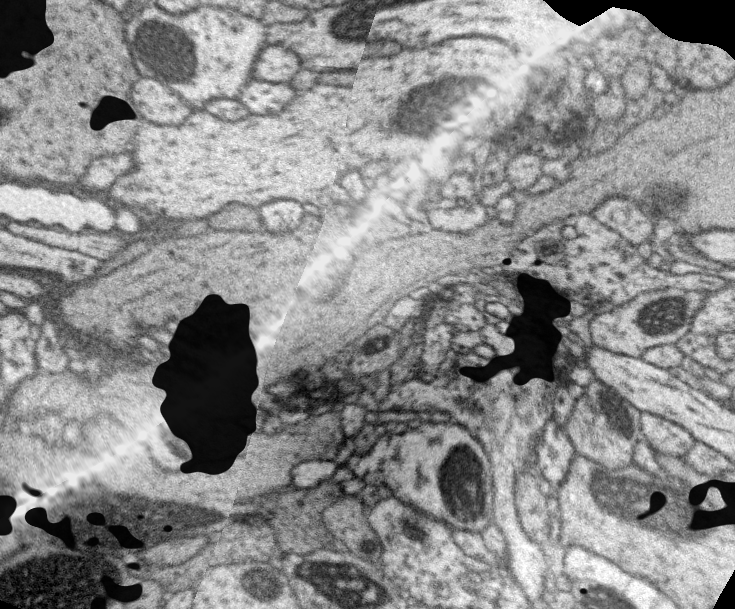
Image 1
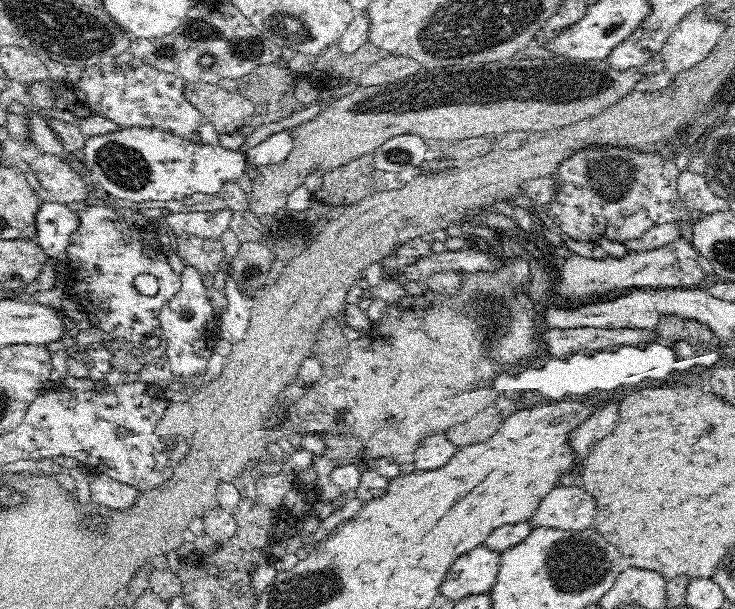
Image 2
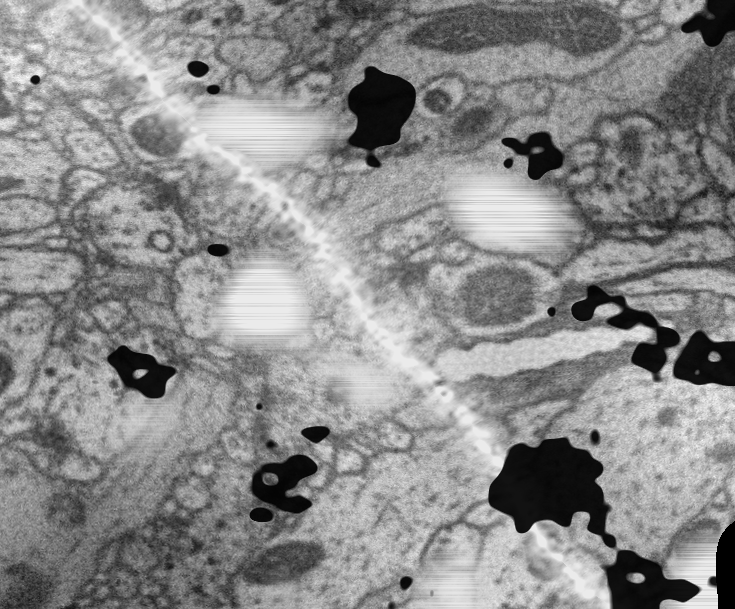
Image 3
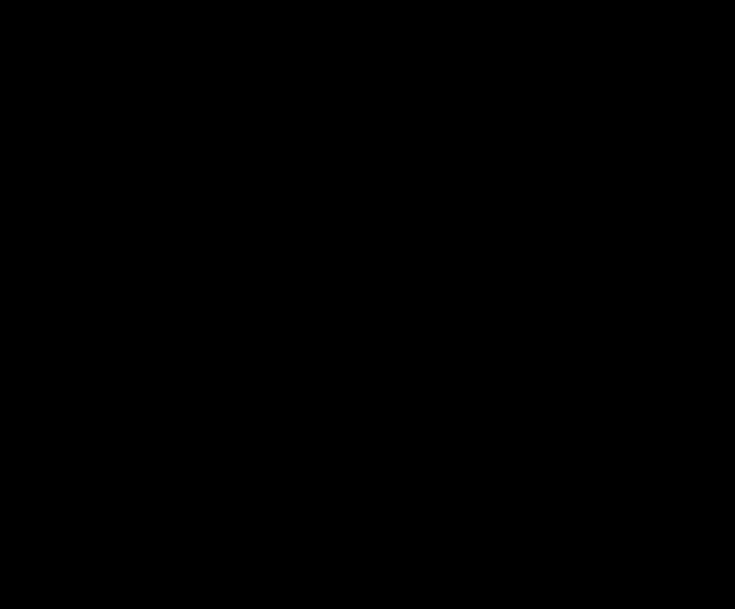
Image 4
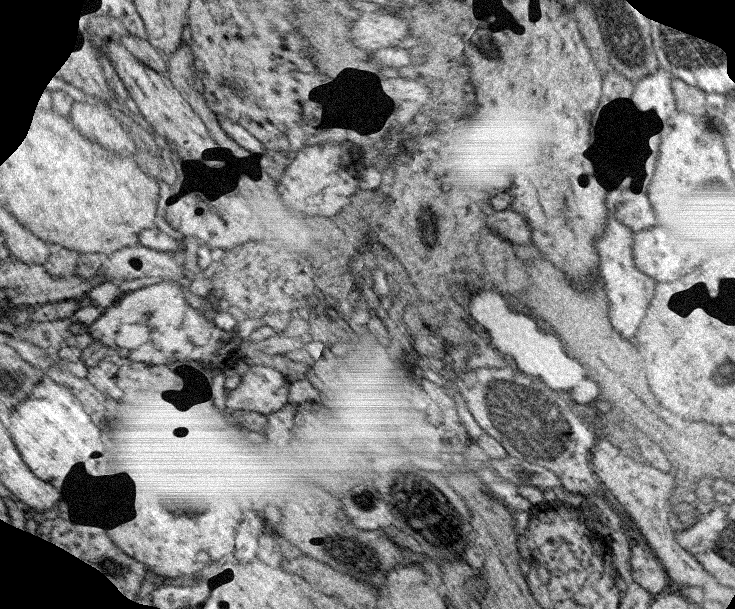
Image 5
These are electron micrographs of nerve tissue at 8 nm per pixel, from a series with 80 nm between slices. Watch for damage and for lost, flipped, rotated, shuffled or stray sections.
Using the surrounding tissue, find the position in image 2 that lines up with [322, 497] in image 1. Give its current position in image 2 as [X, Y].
[253, 126]

